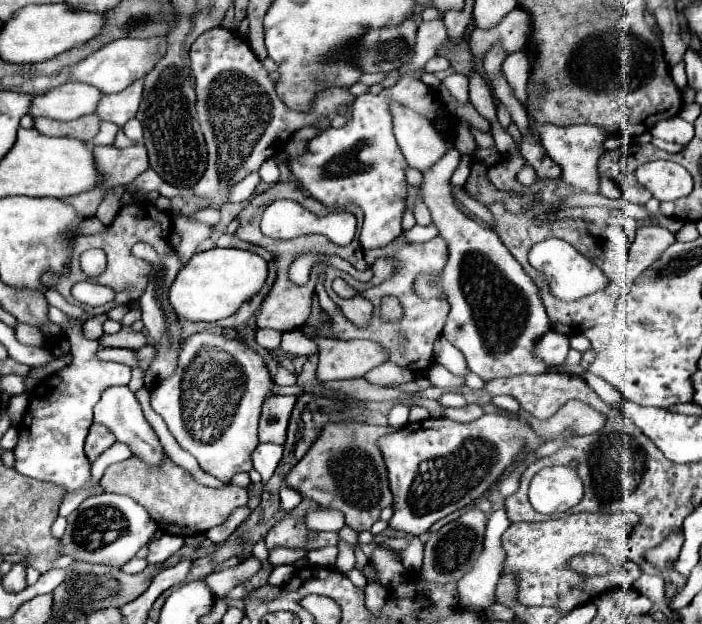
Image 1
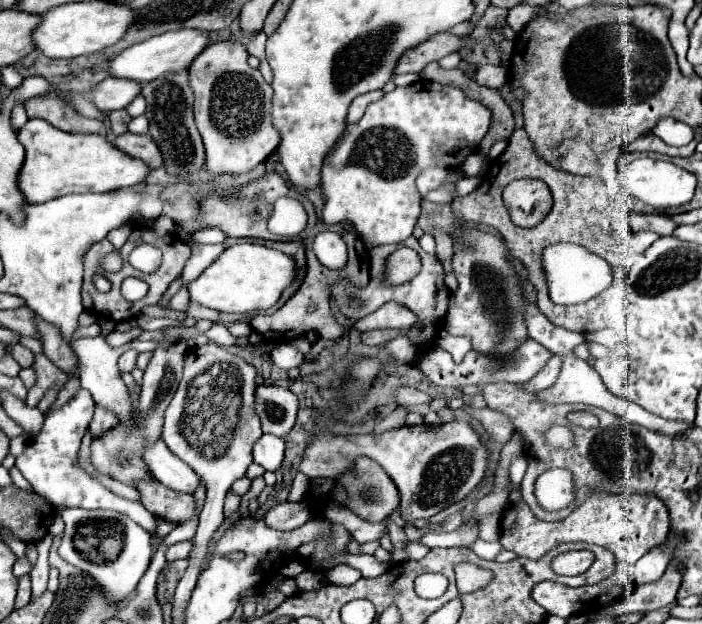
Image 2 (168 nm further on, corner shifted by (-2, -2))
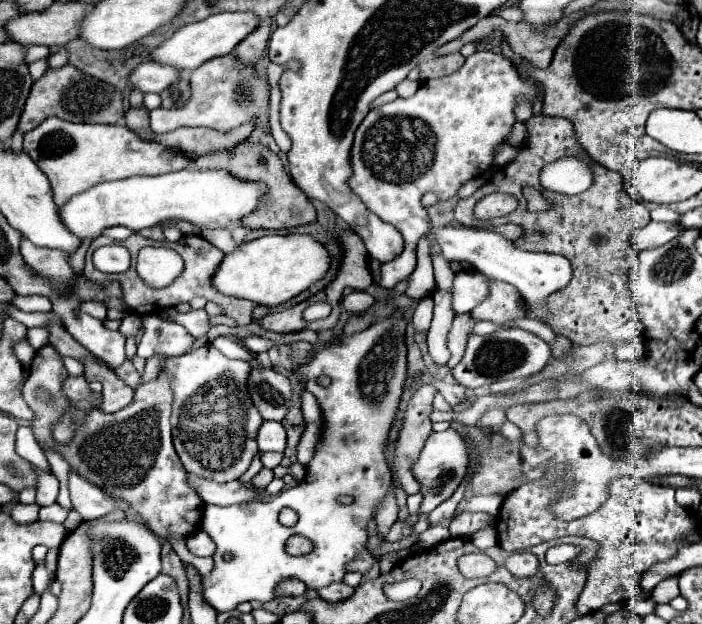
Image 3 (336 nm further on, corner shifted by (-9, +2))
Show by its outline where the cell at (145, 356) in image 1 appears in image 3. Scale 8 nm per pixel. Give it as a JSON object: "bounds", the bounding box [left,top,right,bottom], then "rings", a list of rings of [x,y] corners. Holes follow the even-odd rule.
{"bounds":[142,356,168,382],"rings":[[[154,356],[154,358],[148,358],[148,360],[146,360],[146,370],[144,370],[144,374],[142,374],[142,380],[144,380],[144,382],[154,380],[166,360],[168,360],[168,356]]]}

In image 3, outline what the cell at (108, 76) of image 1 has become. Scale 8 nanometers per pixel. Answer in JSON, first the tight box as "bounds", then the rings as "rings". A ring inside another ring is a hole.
{"bounds":[148,12,260,72],"rings":[[[224,12],[224,14],[214,14],[208,16],[206,20],[200,22],[192,22],[186,24],[182,28],[178,28],[168,40],[164,40],[160,46],[156,46],[150,54],[148,60],[164,64],[164,66],[172,66],[180,72],[184,70],[194,70],[200,64],[204,64],[210,58],[216,56],[224,56],[230,54],[232,48],[244,38],[248,36],[248,32],[252,32],[256,26],[260,24],[260,20],[248,12]]]}

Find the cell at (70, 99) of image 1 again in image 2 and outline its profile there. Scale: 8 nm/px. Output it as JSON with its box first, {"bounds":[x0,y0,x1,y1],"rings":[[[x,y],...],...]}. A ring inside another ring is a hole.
{"bounds":[91,76,141,112],"rings":[[[115,76],[105,78],[91,90],[91,100],[101,112],[121,110],[125,108],[135,96],[141,94],[141,84],[135,80],[115,80]]]}

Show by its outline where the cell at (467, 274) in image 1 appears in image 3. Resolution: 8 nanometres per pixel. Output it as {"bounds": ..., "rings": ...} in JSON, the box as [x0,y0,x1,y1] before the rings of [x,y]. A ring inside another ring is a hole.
{"bounds":[470,278,526,326],"rings":[[[488,278],[488,282],[490,282],[488,298],[470,312],[474,320],[488,320],[498,326],[504,326],[526,314],[524,300],[516,288],[512,288],[510,284],[498,282],[494,278]]]}

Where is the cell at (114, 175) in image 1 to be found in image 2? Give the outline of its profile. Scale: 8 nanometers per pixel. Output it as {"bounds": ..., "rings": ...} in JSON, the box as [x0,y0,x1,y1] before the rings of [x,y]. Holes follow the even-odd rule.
{"bounds":[111,132,161,168],"rings":[[[123,132],[119,136],[113,136],[111,142],[117,148],[121,148],[125,154],[147,162],[149,168],[159,168],[161,166],[161,150],[157,148],[157,144],[153,144],[153,138],[149,138],[149,136]]]}

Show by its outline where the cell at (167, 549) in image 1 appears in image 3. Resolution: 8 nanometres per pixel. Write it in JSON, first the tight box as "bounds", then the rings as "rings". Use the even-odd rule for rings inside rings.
{"bounds":[186,530,216,556],"rings":[[[204,530],[188,536],[186,546],[188,546],[188,550],[190,550],[194,556],[212,556],[214,550],[216,550],[212,538],[210,538]]]}

